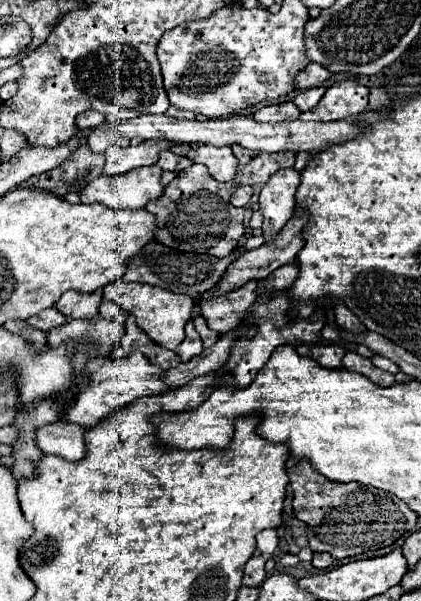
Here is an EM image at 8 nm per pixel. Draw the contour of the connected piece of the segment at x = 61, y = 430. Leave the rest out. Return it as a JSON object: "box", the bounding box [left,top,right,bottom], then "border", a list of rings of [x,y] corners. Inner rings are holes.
{"box":[36,420,86,460],"border":[[[64,420],[46,424],[36,432],[36,444],[42,454],[58,454],[66,460],[82,460],[86,456],[84,428]]]}

